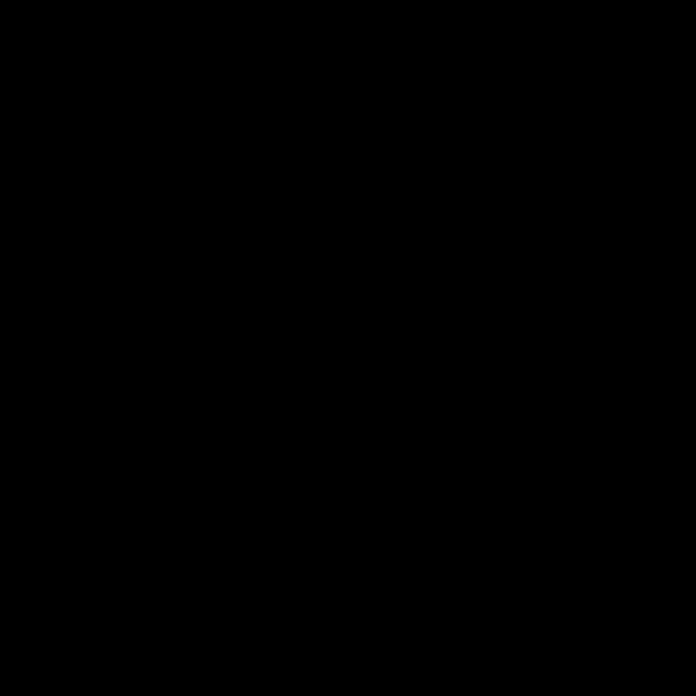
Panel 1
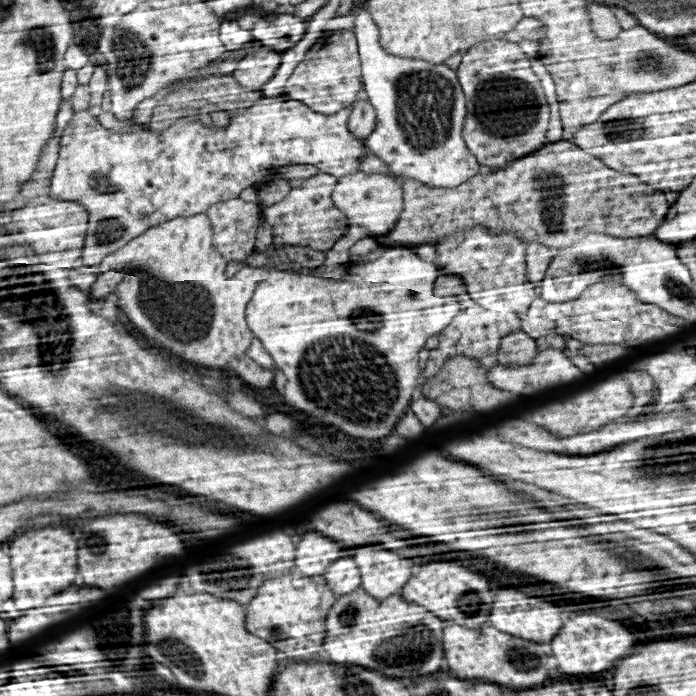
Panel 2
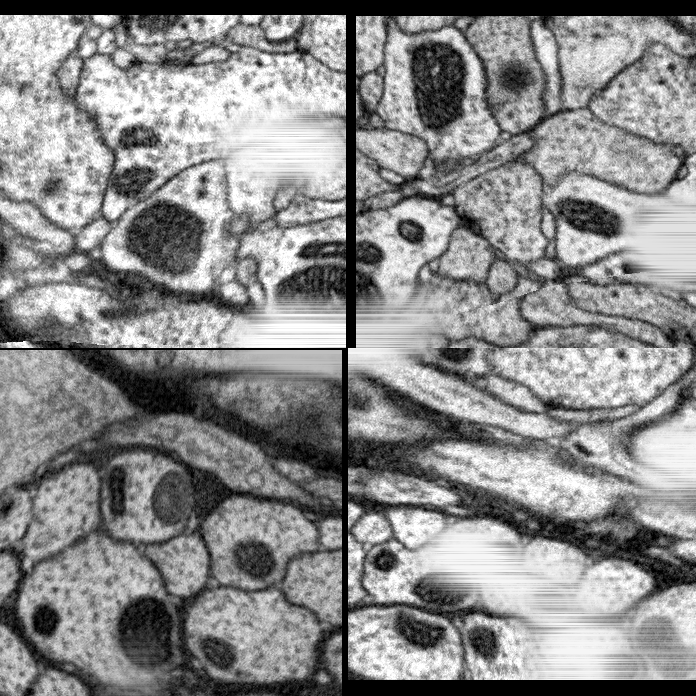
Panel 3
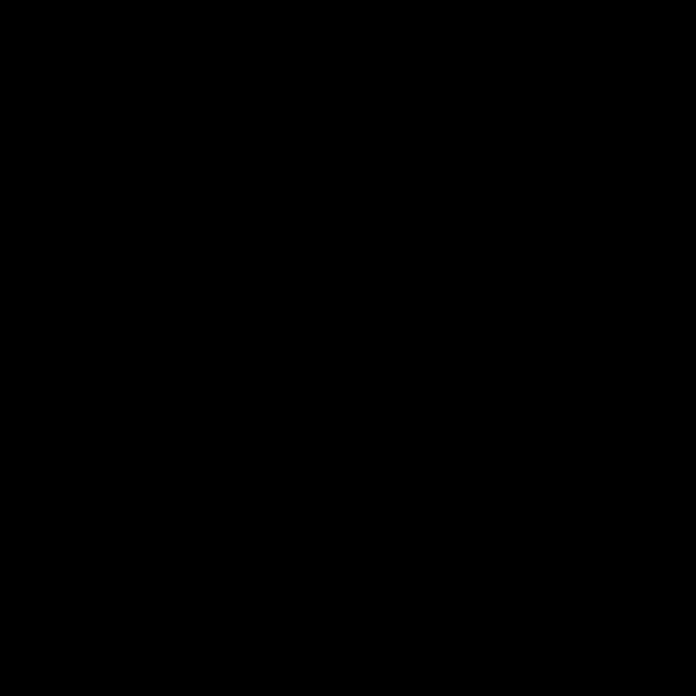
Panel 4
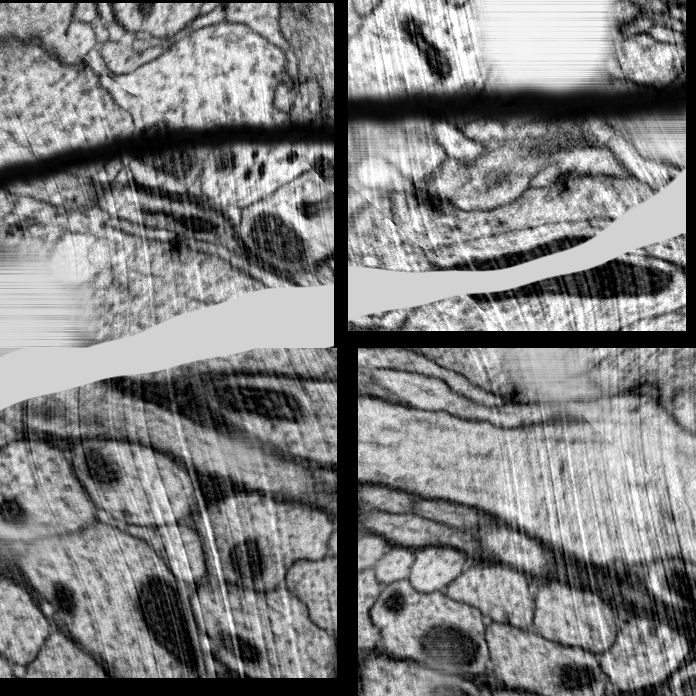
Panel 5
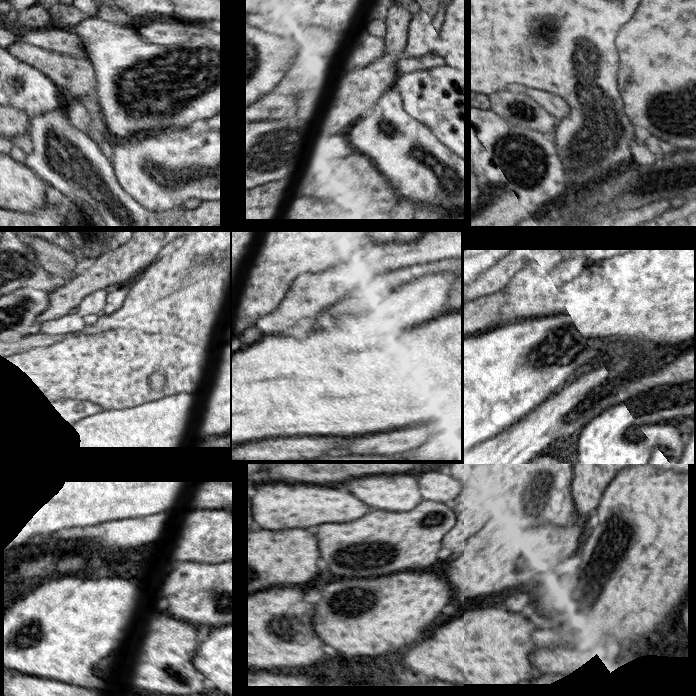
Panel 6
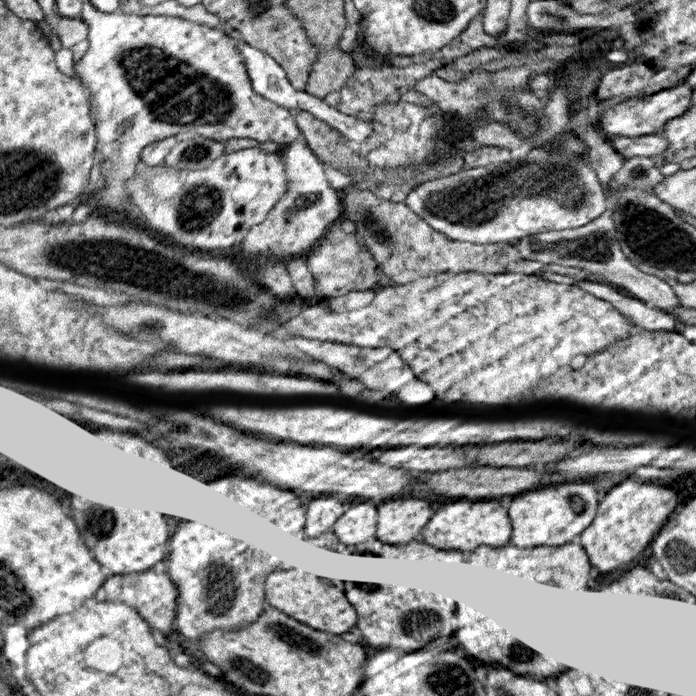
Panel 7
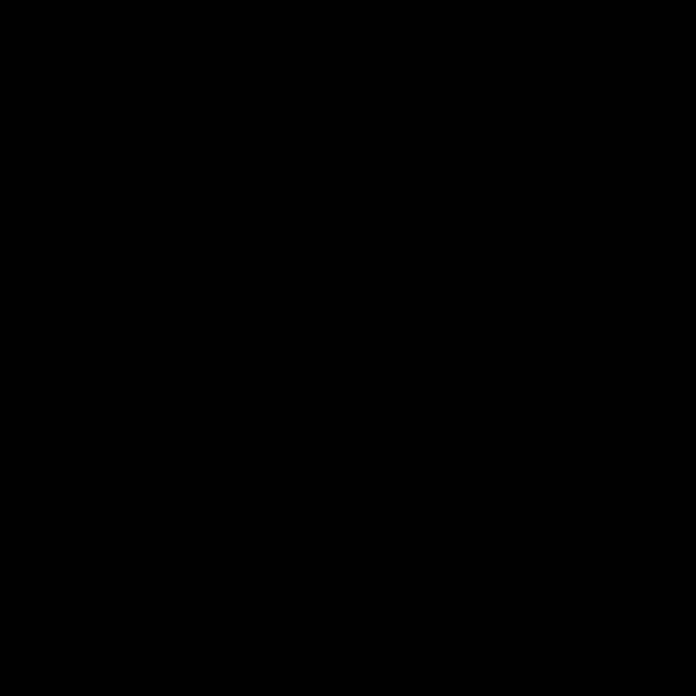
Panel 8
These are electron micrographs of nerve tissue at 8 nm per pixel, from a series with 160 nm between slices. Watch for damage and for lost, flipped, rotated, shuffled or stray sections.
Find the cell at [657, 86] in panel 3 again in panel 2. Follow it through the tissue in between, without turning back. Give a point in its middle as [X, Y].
[664, 139]

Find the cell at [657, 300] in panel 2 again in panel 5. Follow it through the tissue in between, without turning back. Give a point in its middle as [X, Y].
[416, 72]

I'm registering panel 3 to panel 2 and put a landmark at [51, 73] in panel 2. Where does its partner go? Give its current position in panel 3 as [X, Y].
[71, 25]

